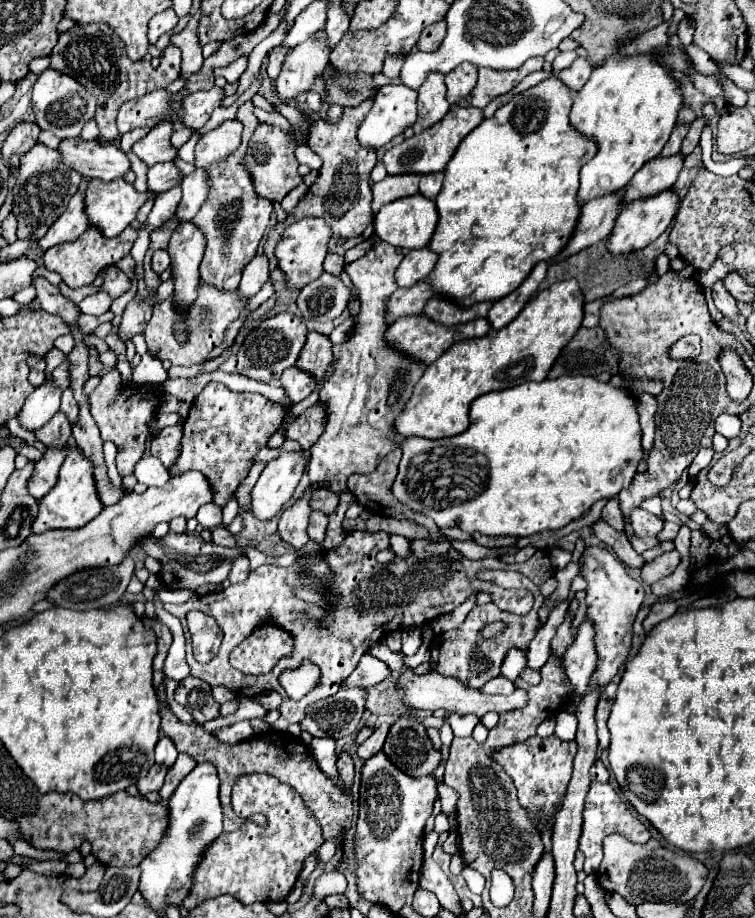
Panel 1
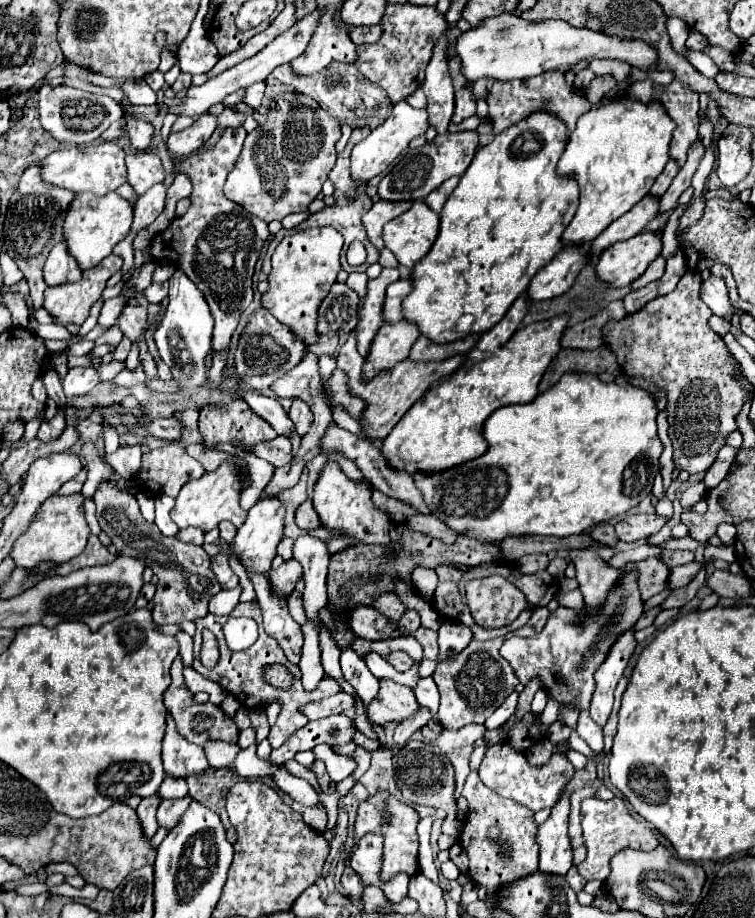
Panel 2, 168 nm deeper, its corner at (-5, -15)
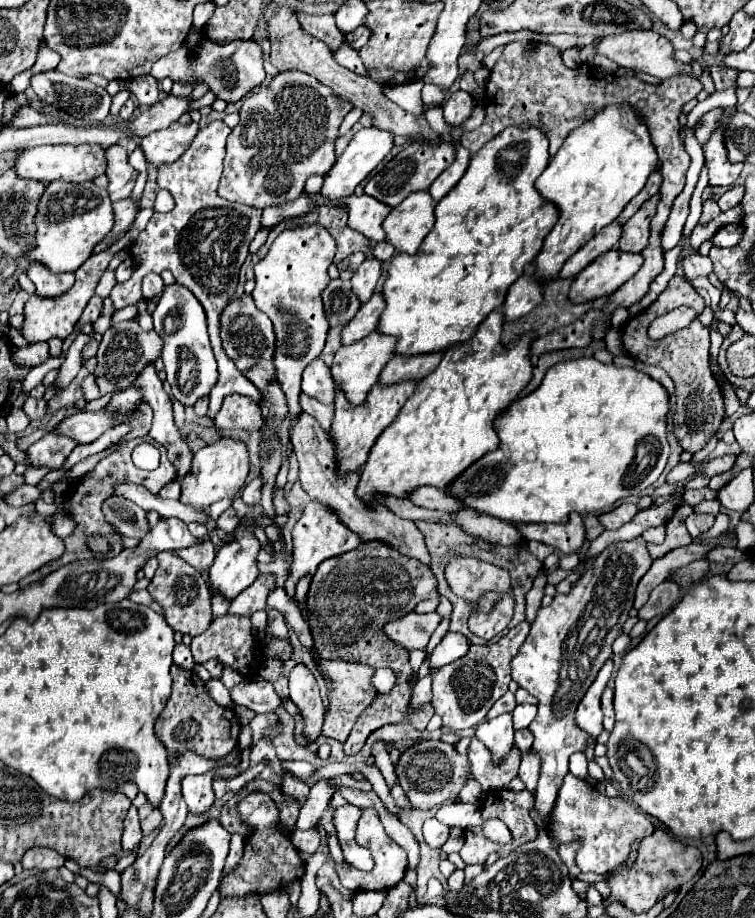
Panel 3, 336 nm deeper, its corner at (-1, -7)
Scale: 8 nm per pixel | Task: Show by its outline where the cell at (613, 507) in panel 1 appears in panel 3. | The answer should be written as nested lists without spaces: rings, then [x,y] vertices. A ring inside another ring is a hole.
[[[593,513],[583,517],[583,525],[585,525],[585,539],[587,541],[593,541],[595,537],[599,537],[603,533],[603,527],[601,527],[597,515],[593,515]]]

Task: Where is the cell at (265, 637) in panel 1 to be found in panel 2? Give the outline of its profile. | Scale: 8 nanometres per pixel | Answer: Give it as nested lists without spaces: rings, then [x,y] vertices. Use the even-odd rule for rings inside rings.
[[[279,663],[265,667],[263,669],[263,679],[265,679],[265,683],[269,683],[277,689],[289,689],[289,685],[293,685],[293,677],[291,677],[289,669],[279,665]]]

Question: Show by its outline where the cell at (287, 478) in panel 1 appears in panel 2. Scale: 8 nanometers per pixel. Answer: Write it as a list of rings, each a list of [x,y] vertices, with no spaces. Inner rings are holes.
[[[277,497],[259,499],[247,513],[247,521],[237,531],[235,539],[229,543],[231,551],[241,559],[245,567],[253,567],[261,573],[267,573],[271,569],[271,559],[275,557],[275,547],[283,539],[283,527],[285,527],[285,501]]]

